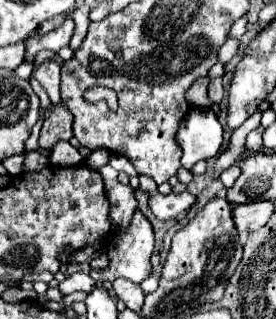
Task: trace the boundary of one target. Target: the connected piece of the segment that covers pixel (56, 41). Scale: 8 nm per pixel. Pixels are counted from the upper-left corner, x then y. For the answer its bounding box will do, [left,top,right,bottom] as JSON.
[25,16,73,62]

